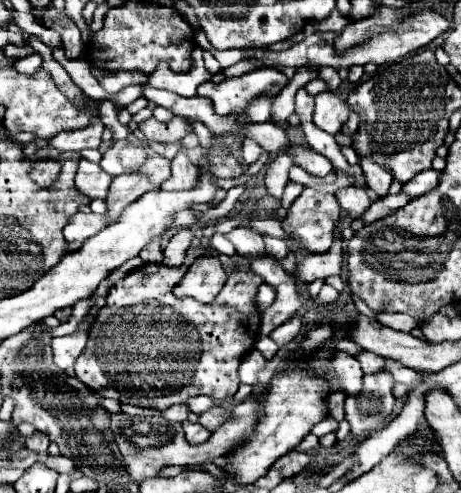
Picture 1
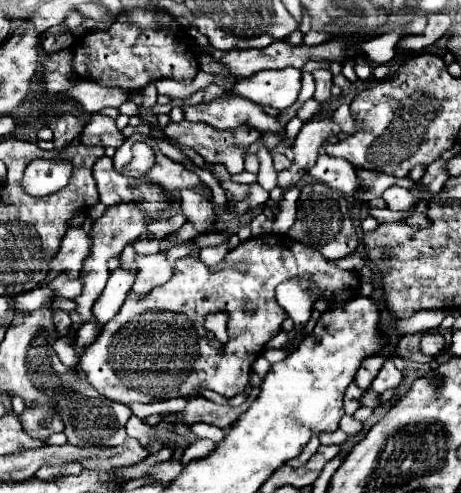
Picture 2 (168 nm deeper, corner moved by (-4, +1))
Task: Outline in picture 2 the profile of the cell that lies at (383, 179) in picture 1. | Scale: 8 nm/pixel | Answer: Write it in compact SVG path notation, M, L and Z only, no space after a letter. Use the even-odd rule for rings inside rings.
M391 186L383 192L383 200L387 202L389 210L407 210L417 204L417 200L409 194L409 190L401 186Z

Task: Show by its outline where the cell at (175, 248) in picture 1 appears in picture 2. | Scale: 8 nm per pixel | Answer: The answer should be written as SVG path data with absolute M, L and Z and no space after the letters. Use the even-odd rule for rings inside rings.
M157 252L151 256L137 256L137 280L133 284L133 290L143 296L151 288L165 284L173 276L173 266L167 260L165 252Z

